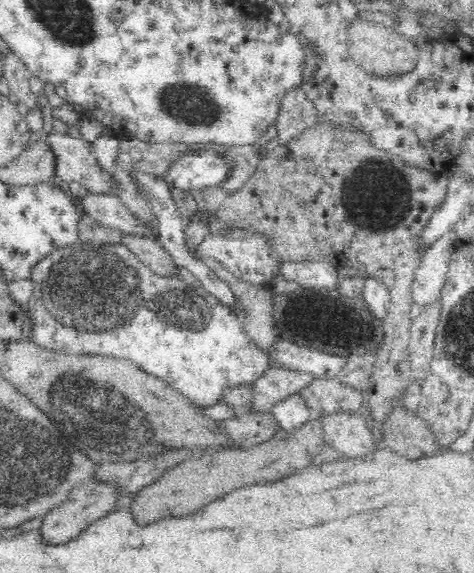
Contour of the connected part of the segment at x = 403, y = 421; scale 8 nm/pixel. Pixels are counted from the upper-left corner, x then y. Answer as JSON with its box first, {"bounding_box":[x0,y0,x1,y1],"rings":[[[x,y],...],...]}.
{"bounding_box":[382,405,441,460],"rings":[[[403,405],[391,412],[382,429],[383,447],[410,460],[431,456],[441,448],[429,426],[416,414],[405,412]]]}

